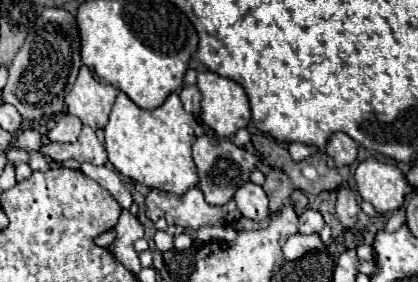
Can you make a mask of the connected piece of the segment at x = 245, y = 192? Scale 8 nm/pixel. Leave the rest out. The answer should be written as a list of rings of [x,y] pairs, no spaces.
[[[244,183],[236,195],[234,195],[234,201],[238,205],[238,209],[242,211],[244,217],[248,219],[254,219],[254,221],[264,221],[270,211],[268,211],[268,197],[264,193],[264,189],[260,185],[254,185],[254,183]]]

